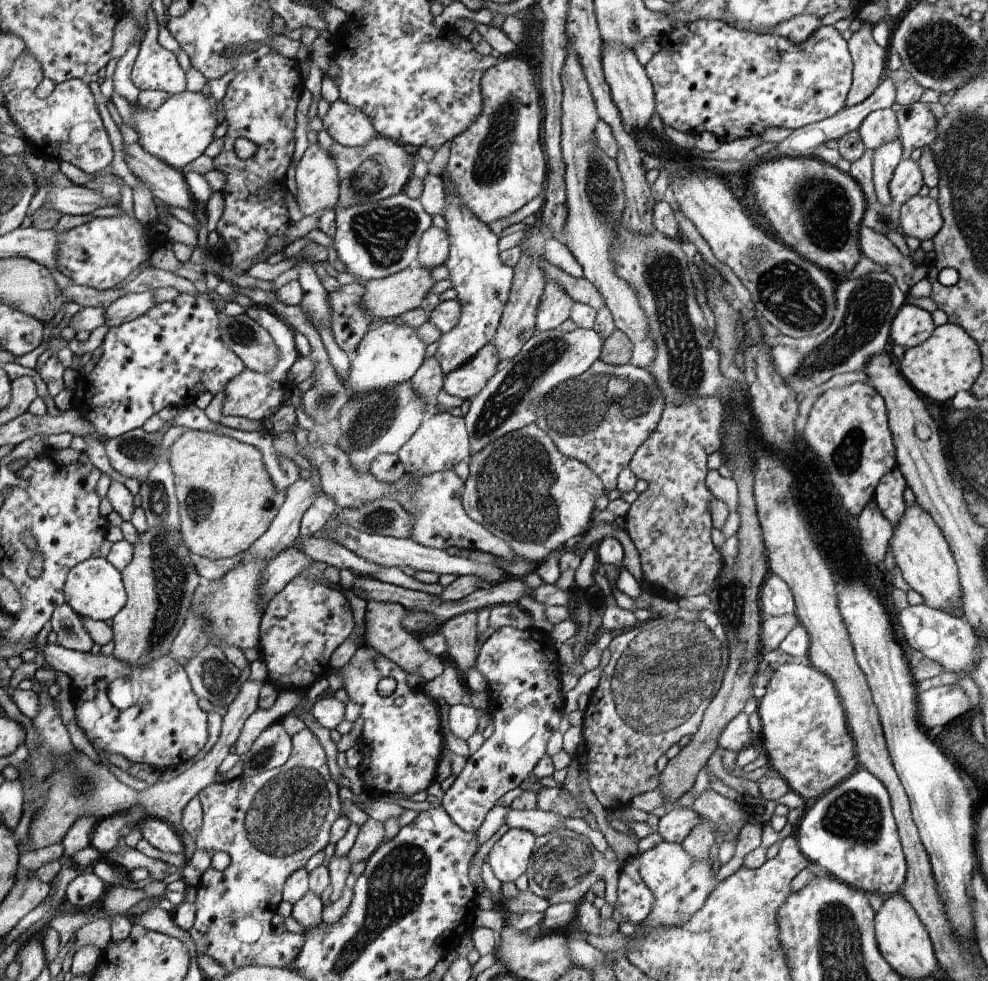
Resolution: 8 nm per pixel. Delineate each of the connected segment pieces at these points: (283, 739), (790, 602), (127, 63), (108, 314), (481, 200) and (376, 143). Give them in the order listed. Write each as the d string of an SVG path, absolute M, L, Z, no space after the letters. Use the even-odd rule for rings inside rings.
M281 722L268 726L254 740L250 749L241 756L244 763L243 775L254 777L277 767L284 767L291 759L294 742Z
M769 574L762 584L758 602L761 620L795 614L795 603L790 588L775 575Z
M134 42L124 56L117 60L116 71L114 72L114 90L126 98L130 105L138 104L139 88L134 84L132 72L135 61L138 59L141 43Z
M152 291L142 294L128 294L105 308L105 322L108 327L121 326L132 320L144 317L151 308L157 306Z
M501 58L483 77L483 112L479 119L462 132L450 145L450 160L445 168L449 175L444 188L451 190L459 200L483 222L492 222L510 217L518 212L542 190L546 177L546 158L540 142L540 98L534 82L534 74L528 62L520 58Z
M323 129L318 133L318 144L334 157L340 177L339 200L336 208L348 209L363 202L377 202L402 193L412 172L412 156L396 141L387 137L371 139L362 147L346 147L335 142Z

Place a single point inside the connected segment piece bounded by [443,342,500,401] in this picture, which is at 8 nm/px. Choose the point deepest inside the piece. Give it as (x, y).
(467, 382)

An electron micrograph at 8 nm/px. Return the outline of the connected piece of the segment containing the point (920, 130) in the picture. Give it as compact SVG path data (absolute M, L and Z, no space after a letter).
M914 102L902 105L896 112L899 125L897 137L903 147L903 158L910 158L917 148L926 148L936 139L937 119L930 112L927 104Z

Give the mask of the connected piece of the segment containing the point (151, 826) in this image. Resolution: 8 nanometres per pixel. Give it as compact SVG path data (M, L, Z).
M142 819L138 828L142 832L142 837L154 848L164 853L182 853L182 842L178 834L172 830L172 825L168 825L159 819Z

